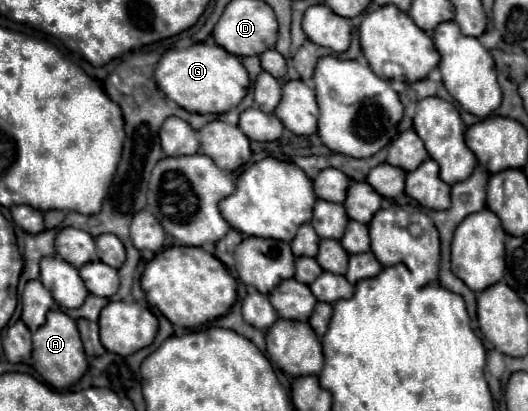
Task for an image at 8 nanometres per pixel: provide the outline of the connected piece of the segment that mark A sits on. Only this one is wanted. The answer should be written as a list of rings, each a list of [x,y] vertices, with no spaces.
[[[48,311],[46,323],[32,335],[32,365],[46,383],[56,389],[72,387],[88,367],[76,321],[62,311]]]

